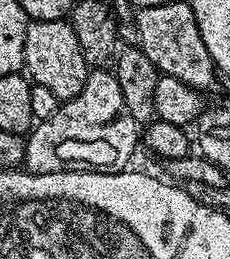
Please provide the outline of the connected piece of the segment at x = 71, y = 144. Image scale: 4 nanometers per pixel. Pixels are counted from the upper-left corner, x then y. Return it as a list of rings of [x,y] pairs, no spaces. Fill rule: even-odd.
[[[95,68],[85,80],[85,88],[68,102],[60,102],[49,120],[36,122],[26,135],[22,165],[29,174],[52,174],[62,170],[86,170],[117,174],[132,165],[135,145],[141,142],[141,126],[125,104],[125,92],[110,69]]]

